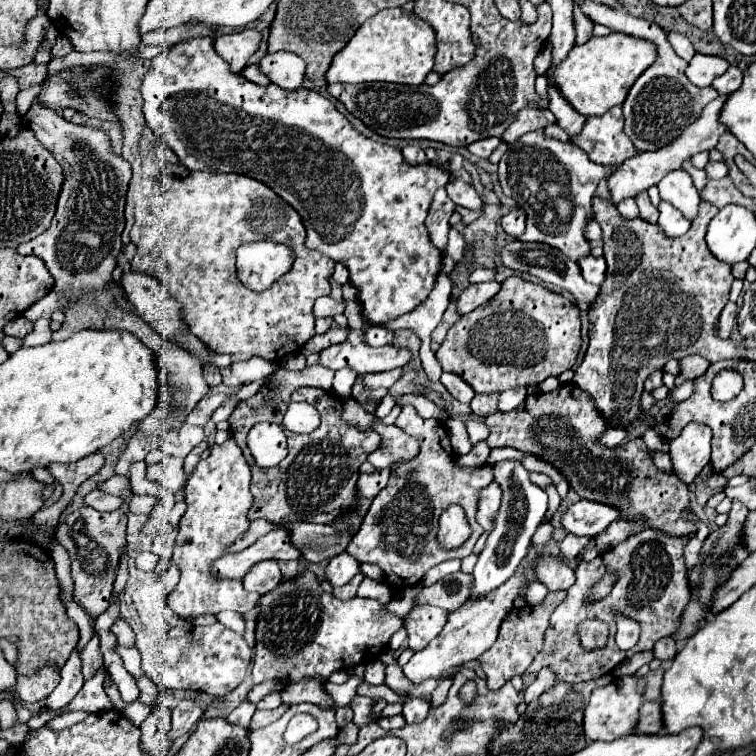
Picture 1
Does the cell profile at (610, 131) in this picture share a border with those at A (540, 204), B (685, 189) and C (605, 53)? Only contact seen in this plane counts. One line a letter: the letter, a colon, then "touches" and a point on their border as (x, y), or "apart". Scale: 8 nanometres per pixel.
A: touches (588, 155)
B: apart
C: touches (605, 112)

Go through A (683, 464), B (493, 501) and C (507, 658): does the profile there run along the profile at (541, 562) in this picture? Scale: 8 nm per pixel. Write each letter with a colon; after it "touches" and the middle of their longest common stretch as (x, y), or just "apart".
A: apart
B: apart
C: touches (558, 590)

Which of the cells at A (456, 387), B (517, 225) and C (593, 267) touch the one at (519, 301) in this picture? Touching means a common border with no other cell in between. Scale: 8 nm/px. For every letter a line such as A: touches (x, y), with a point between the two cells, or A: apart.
A: touches (461, 380)
B: apart
C: apart

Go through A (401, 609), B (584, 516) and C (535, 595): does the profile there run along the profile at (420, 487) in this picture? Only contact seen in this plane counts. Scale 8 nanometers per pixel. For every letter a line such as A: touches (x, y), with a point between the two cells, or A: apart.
A: touches (412, 585)
B: apart
C: apart

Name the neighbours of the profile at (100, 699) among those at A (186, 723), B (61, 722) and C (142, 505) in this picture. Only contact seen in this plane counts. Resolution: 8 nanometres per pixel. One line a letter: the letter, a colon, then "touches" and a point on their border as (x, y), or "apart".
A: apart
B: touches (77, 710)
C: apart

